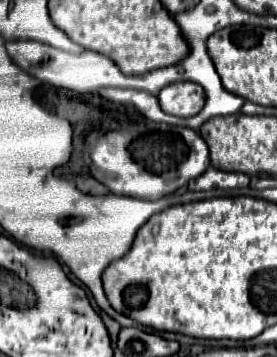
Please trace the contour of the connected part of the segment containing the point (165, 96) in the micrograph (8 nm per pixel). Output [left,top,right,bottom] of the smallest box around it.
[158,83,206,117]

